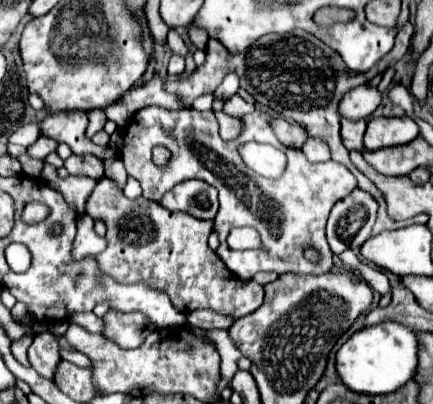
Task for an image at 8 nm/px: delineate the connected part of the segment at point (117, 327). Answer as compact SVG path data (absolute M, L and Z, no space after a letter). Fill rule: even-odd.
M111 310L103 316L105 336L117 340L121 348L137 348L147 334L155 332L157 326L143 312L119 312Z

